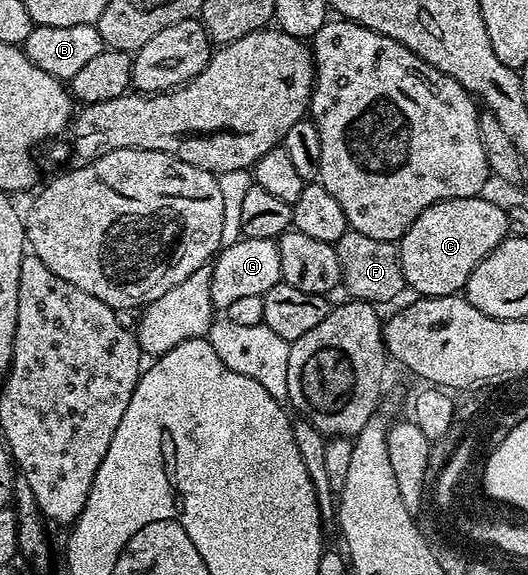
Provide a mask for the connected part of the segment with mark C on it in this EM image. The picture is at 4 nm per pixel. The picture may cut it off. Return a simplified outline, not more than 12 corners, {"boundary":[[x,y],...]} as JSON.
{"boundary":[[484,197],[435,202],[398,243],[404,285],[460,294],[509,237]]}

